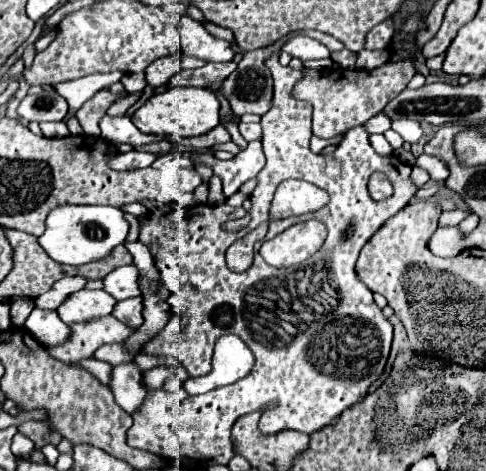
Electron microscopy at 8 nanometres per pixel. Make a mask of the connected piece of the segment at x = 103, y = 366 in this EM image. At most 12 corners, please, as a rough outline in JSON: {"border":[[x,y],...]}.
{"border":[[97,358],[81,360],[103,386],[111,382],[113,366]]}

